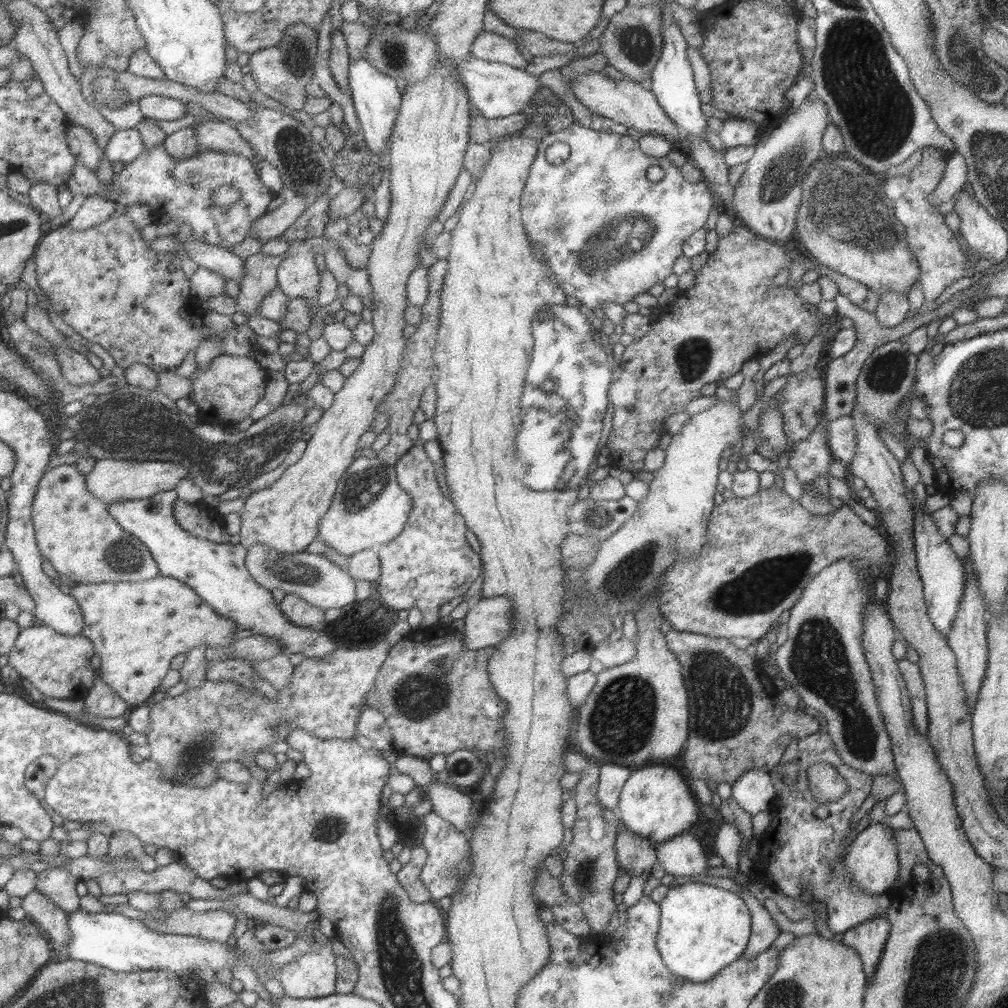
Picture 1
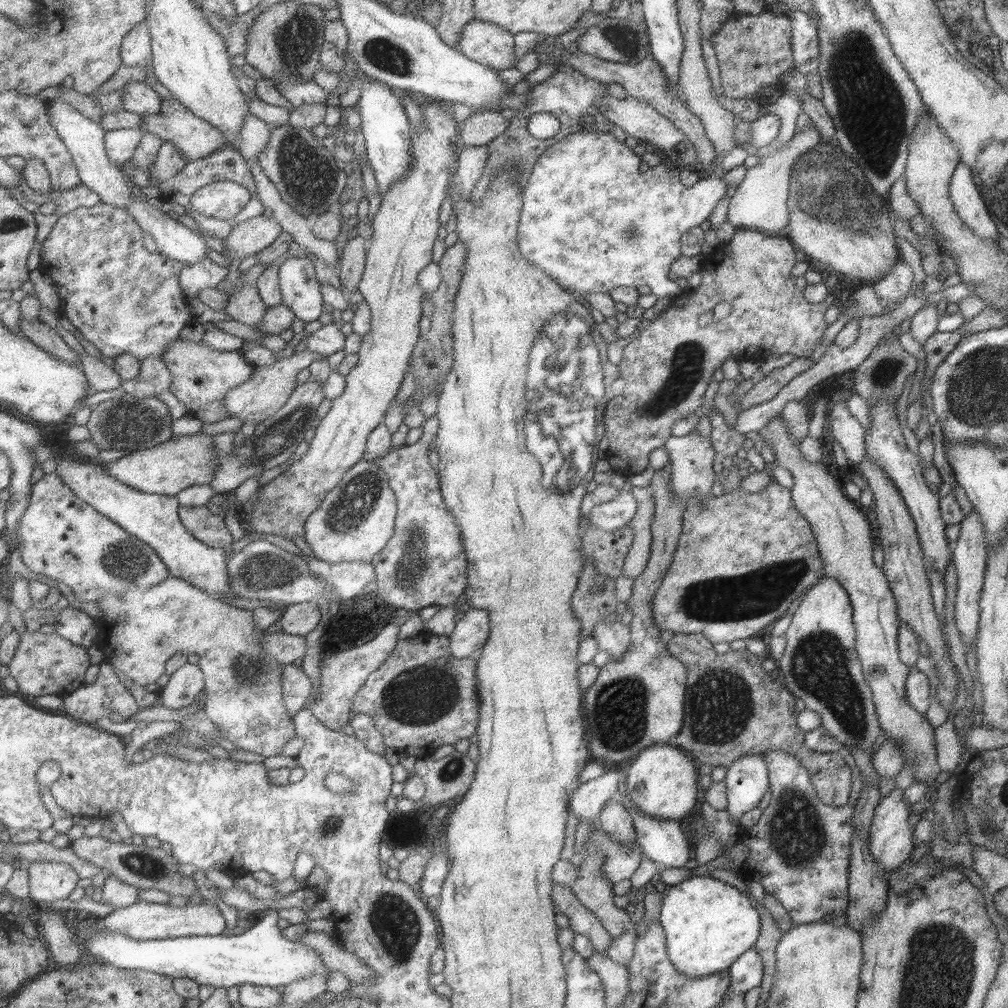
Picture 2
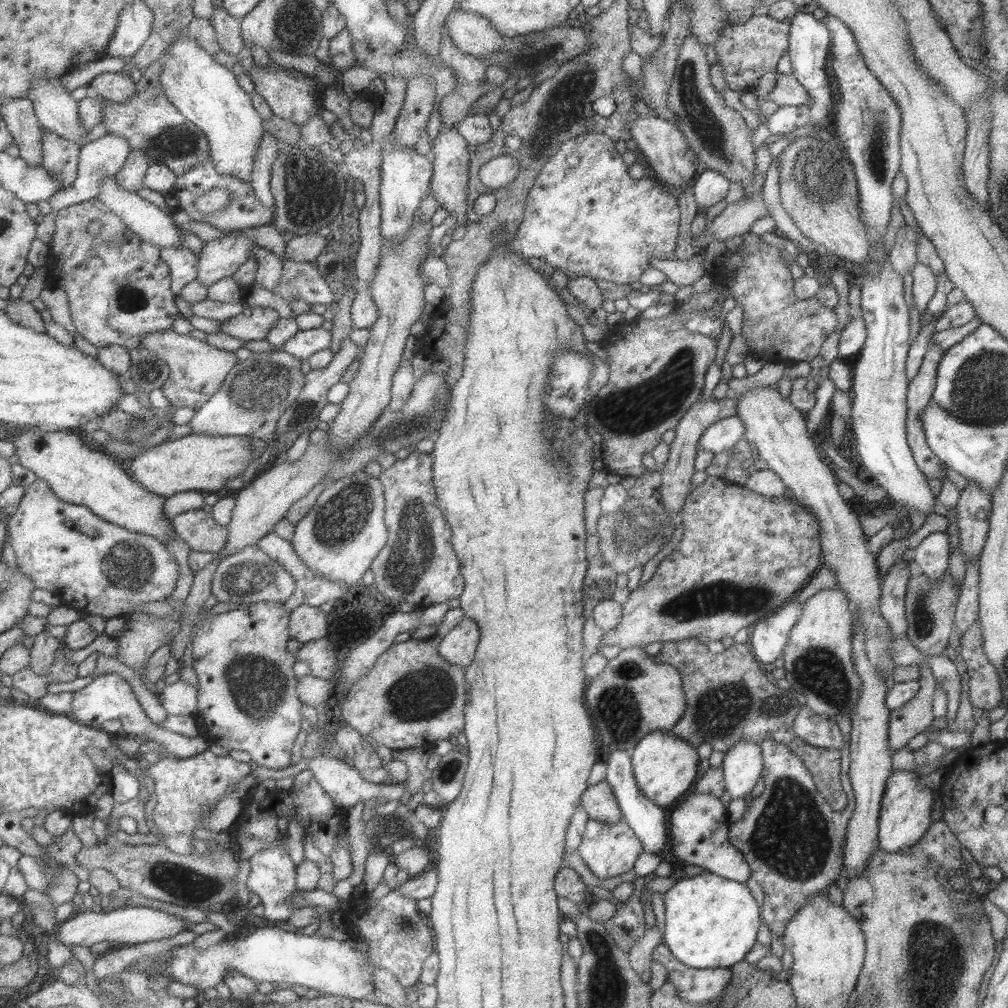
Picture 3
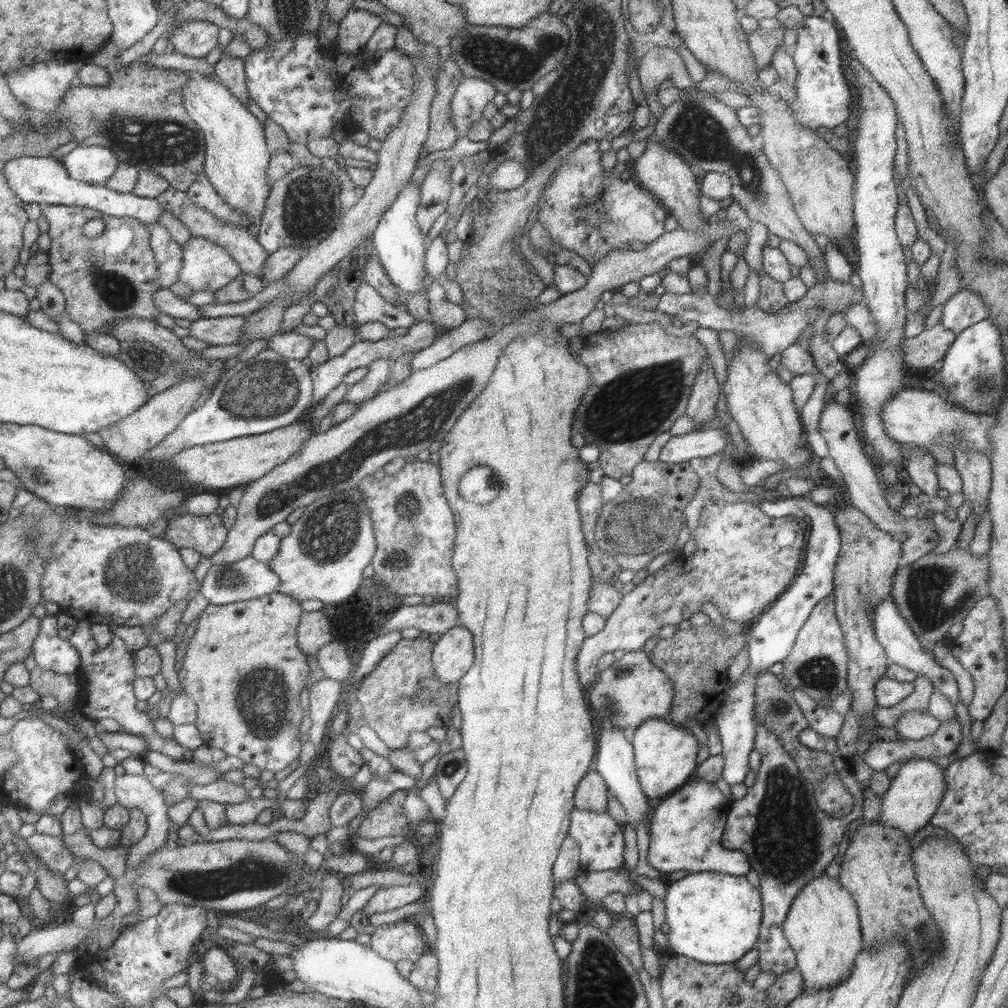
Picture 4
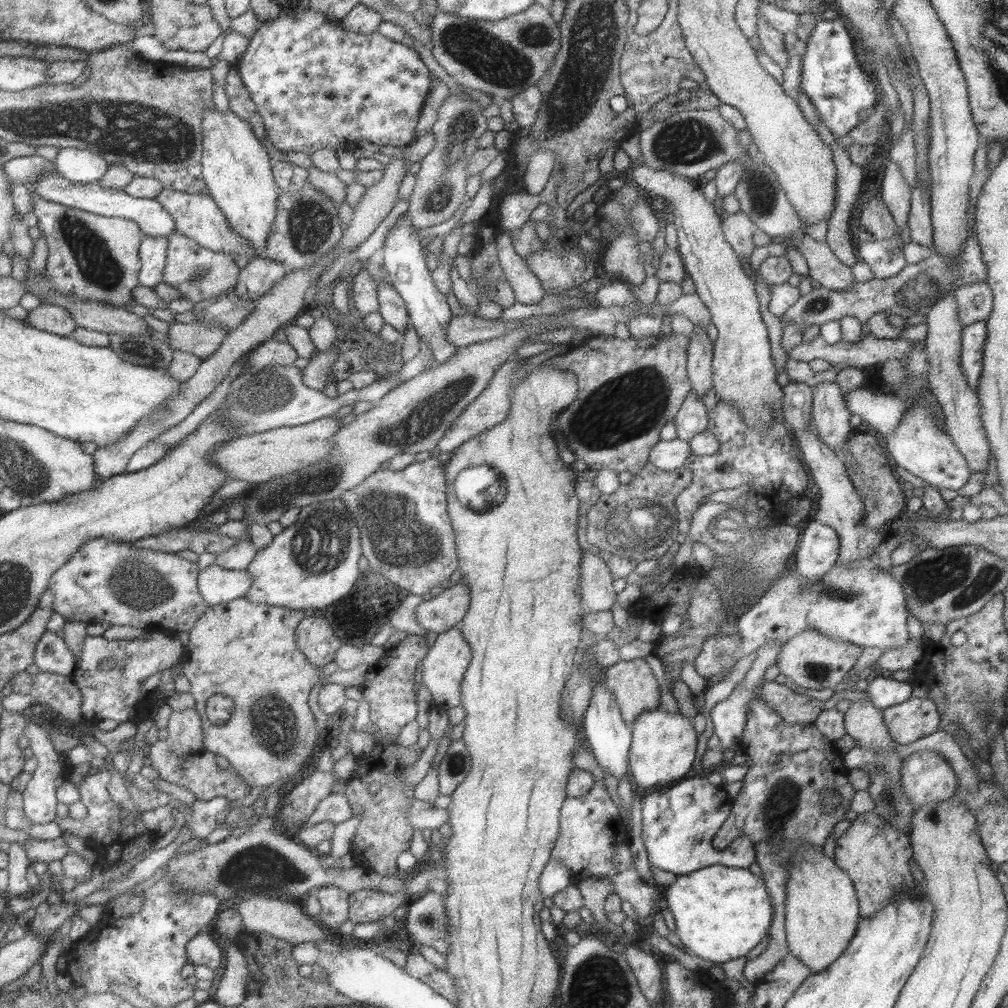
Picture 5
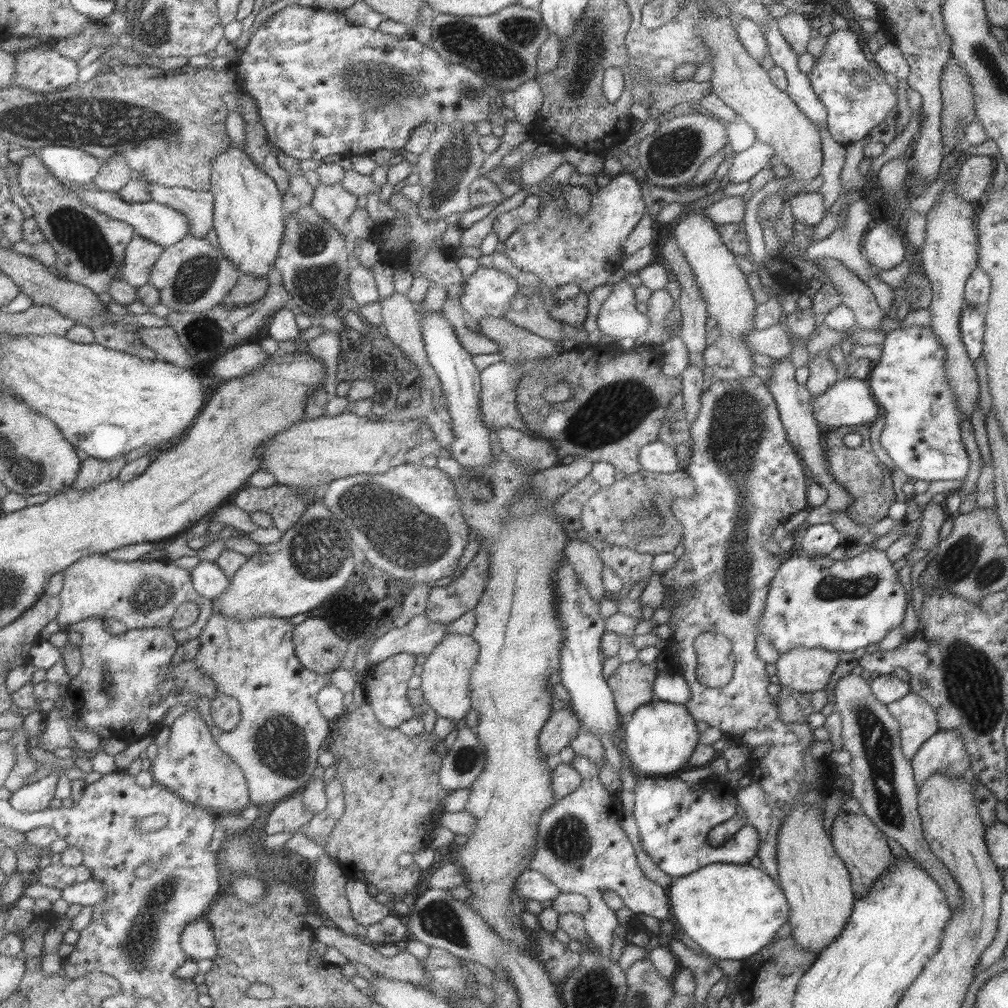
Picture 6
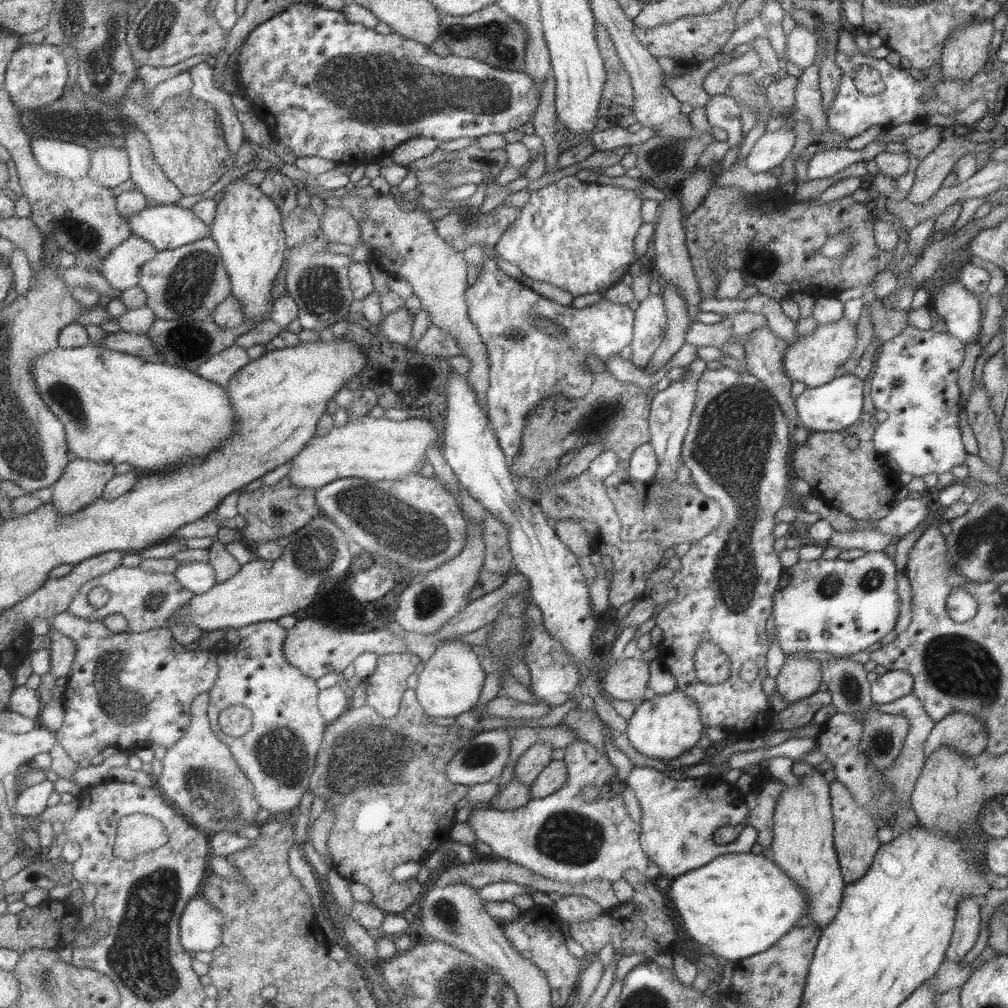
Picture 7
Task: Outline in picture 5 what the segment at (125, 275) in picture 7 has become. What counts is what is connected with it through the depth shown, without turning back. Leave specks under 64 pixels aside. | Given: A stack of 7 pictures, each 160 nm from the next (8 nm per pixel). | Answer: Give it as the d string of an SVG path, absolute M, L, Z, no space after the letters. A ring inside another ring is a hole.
M149 237L141 243L140 284L146 287L155 286L164 277L165 259L168 253L167 238Z

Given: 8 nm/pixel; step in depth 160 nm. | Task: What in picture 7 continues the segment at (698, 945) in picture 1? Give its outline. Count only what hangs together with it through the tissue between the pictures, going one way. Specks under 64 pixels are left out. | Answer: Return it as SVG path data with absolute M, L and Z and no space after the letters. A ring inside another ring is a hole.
M749 852L723 853L687 874L671 878L671 905L681 917L687 934L731 961L765 952L795 920L806 914L808 900L803 889L771 858Z

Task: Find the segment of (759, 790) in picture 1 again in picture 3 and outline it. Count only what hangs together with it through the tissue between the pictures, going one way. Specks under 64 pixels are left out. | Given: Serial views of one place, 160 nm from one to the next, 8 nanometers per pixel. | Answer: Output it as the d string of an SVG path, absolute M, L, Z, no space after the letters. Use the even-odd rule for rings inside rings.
M739 740L722 757L724 785L731 799L744 798L762 773L761 748L753 742Z

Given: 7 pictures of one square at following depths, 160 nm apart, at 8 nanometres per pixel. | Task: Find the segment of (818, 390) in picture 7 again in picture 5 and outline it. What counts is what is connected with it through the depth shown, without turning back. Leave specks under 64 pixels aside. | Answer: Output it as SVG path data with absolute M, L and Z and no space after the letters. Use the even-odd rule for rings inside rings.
M857 387L844 394L844 405L850 414L857 414L872 426L877 436L892 431L906 411L906 402L894 394L873 394L871 390Z

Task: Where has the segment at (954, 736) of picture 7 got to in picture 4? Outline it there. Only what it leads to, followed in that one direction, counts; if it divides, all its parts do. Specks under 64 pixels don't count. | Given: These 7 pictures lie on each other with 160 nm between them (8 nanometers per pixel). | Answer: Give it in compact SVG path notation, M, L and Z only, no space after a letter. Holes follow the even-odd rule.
M914 758L903 763L896 771L896 775L890 777L890 785L882 794L879 821L902 830L911 840L917 830L930 822L931 816L937 811L943 799L946 787L943 771L944 769L931 759Z

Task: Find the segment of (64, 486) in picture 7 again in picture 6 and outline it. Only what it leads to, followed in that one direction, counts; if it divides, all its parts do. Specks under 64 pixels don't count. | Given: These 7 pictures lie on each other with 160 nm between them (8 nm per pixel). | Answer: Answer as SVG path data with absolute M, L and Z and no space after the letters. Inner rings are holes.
M125 454L113 460L101 460L88 456L82 463L81 472L71 486L73 489L92 490L99 484L118 479L121 470L128 464Z

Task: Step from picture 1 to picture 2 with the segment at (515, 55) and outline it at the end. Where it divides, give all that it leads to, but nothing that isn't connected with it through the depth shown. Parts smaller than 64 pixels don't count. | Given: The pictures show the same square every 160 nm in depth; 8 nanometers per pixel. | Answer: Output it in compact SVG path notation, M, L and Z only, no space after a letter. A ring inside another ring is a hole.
M471 18L460 31L458 51L469 58L496 70L515 65L514 52L517 45L513 34L498 24Z

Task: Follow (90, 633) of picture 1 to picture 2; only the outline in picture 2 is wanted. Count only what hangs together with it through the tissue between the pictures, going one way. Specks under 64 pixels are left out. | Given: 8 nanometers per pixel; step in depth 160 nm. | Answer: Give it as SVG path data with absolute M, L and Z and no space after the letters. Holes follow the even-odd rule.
M169 576L160 584L154 584L150 588L141 590L140 588L134 588L129 592L126 592L123 596L120 594L106 594L99 602L98 606L103 616L97 619L100 626L100 633L98 636L97 644L105 650L107 661L106 666L115 667L119 672L125 675L125 678L131 680L131 684L135 686L143 686L143 688L153 688L155 683L164 674L164 666L168 661L168 658L175 653L183 653L184 655L197 654L200 658L199 666L201 671L204 672L204 690L205 698L203 701L203 713L206 715L206 719L215 724L215 727L219 729L220 737L233 743L237 749L246 751L247 753L253 753L261 755L265 758L275 757L281 755L281 751L285 750L286 743L295 737L295 728L293 728L293 717L287 714L287 708L283 704L283 694L281 694L281 664L277 664L275 659L268 655L262 647L263 630L255 626L253 621L253 615L249 610L239 609L229 605L227 602L223 602L217 598L209 596L200 587L193 586L192 583L185 582L185 579L179 577Z

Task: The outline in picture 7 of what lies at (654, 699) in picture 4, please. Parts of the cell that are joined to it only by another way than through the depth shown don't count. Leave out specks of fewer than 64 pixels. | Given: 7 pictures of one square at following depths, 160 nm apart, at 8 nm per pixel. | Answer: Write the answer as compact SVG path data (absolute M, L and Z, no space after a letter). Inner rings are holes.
M639 657L618 658L600 684L610 700L631 701L638 704L649 695L647 689L648 663Z

